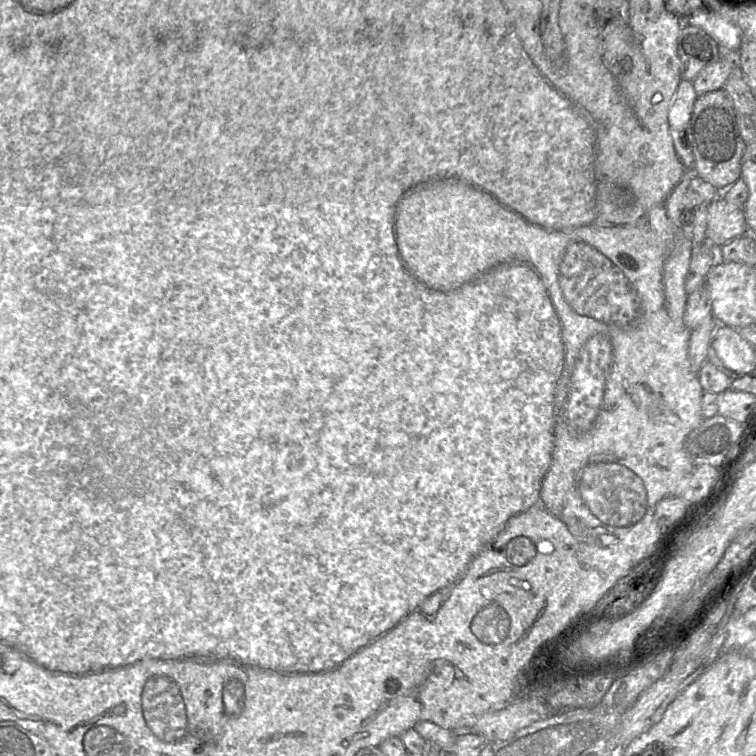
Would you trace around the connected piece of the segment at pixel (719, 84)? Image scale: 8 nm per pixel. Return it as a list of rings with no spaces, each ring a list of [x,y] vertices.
[[[719,46],[719,57],[717,62],[704,67],[692,80],[697,96],[723,88],[732,70],[739,66],[739,50]]]

